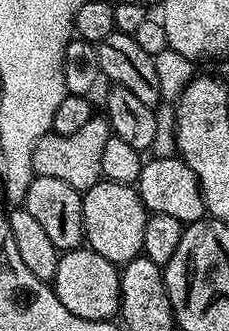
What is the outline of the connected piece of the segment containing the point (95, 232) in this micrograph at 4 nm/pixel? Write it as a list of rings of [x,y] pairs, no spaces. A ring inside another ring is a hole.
[[[101,180],[89,190],[83,191],[82,220],[84,221],[84,240],[87,249],[106,256],[106,260],[123,264],[141,257],[142,232],[146,232],[148,209],[142,204],[135,186],[114,184]]]

